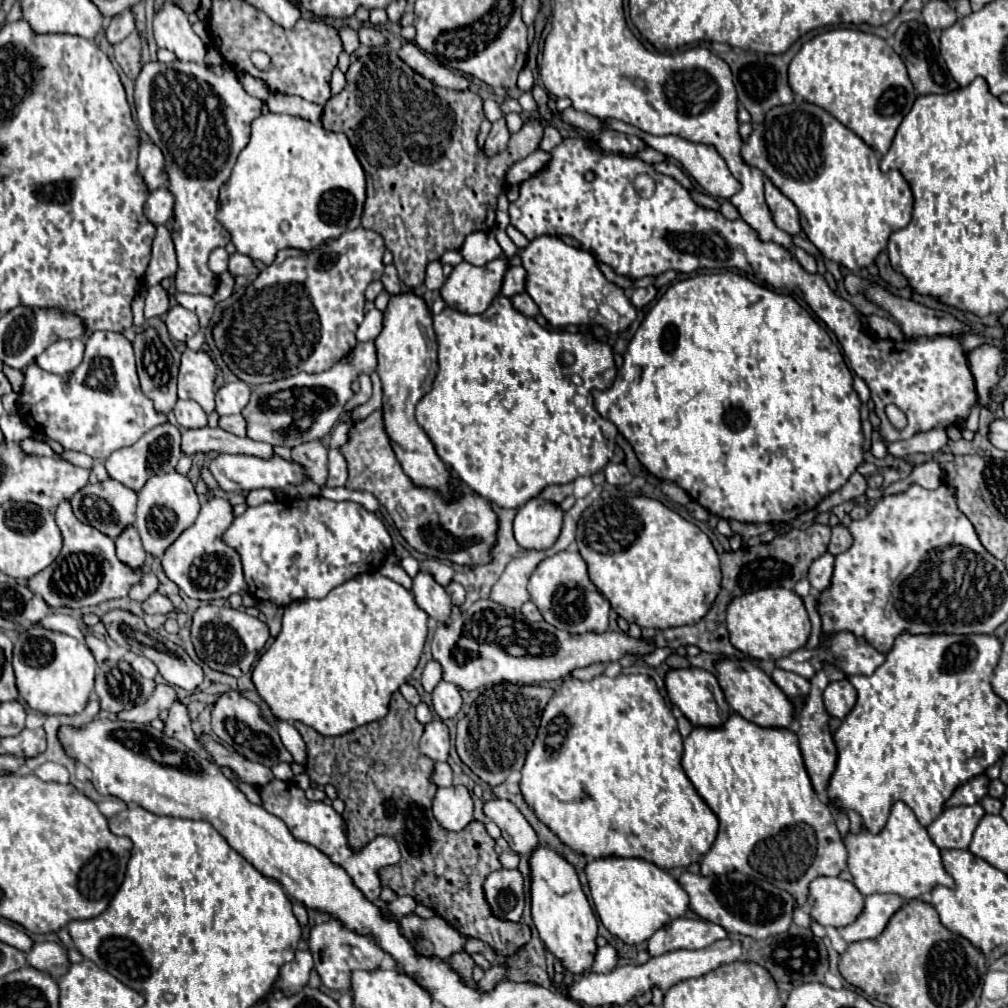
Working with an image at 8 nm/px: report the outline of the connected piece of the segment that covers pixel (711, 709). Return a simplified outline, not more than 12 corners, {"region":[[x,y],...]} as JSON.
{"region":[[710,671],[666,673],[670,701],[692,725],[720,727],[728,703]]}

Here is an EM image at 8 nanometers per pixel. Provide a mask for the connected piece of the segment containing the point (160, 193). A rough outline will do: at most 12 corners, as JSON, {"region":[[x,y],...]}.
{"region":[[168,189],[148,195],[144,215],[154,225],[172,217],[174,197]]}

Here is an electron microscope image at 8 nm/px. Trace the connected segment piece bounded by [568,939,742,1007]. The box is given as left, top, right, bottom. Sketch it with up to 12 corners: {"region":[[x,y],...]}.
{"region":[[740,941],[672,951],[644,965],[588,973],[568,987],[586,1005],[624,1005],[738,961]]}

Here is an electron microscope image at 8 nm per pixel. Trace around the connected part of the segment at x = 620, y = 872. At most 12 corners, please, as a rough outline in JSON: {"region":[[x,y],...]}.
{"region":[[644,859],[584,867],[596,913],[640,945],[688,913],[688,895]]}

